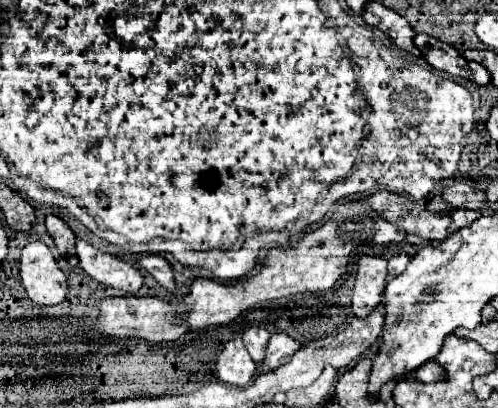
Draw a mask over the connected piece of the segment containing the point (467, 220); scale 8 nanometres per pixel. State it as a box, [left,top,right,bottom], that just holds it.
[449,208,481,233]

